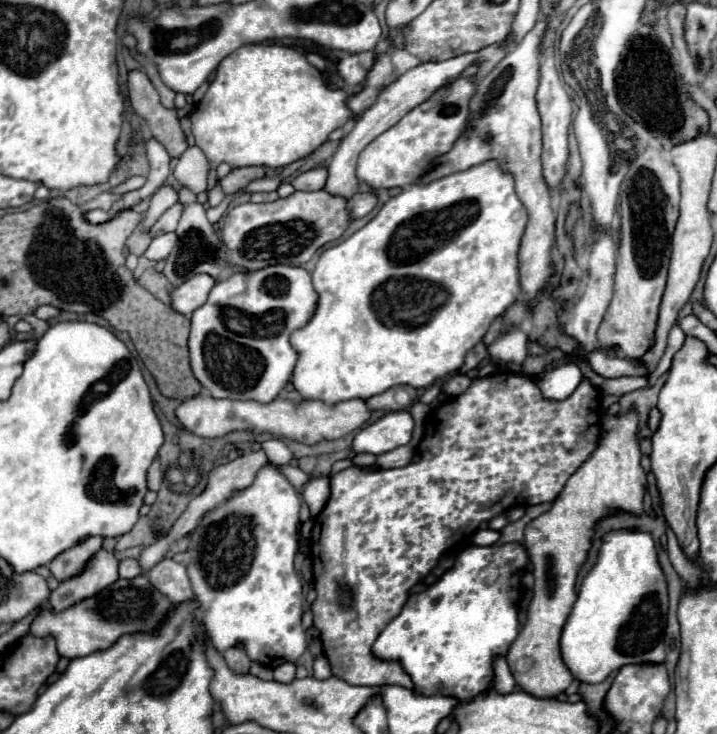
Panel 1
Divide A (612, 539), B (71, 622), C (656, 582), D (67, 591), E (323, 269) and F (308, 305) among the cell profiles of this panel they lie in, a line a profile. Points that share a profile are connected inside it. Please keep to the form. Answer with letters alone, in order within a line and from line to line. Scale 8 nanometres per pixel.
A C
B
D
E
F

